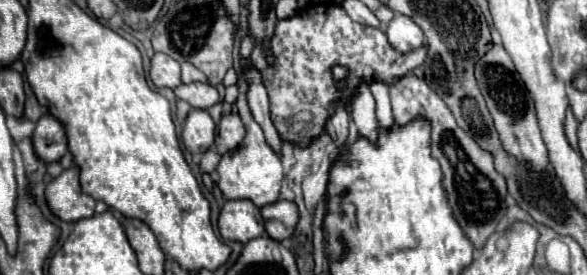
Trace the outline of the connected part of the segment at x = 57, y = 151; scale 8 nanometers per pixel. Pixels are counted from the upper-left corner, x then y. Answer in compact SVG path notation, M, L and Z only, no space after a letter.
M49 113L43 115L33 131L33 147L45 163L59 161L67 153L67 135L61 121Z

